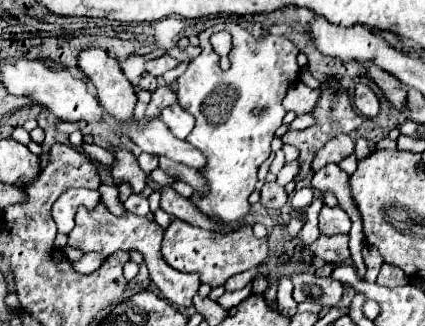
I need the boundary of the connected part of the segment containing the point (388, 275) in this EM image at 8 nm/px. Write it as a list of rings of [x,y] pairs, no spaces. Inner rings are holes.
[[[383,263],[376,283],[385,287],[398,287],[398,285],[408,285],[408,277],[402,273],[402,269]]]

